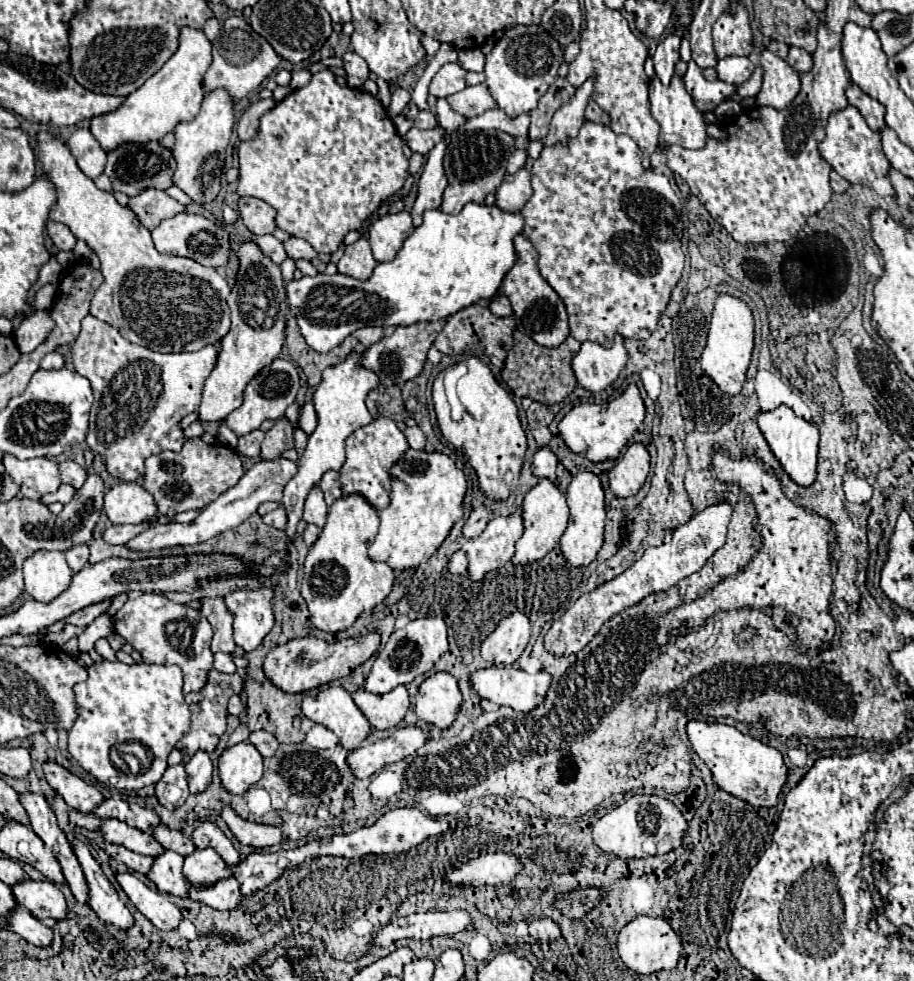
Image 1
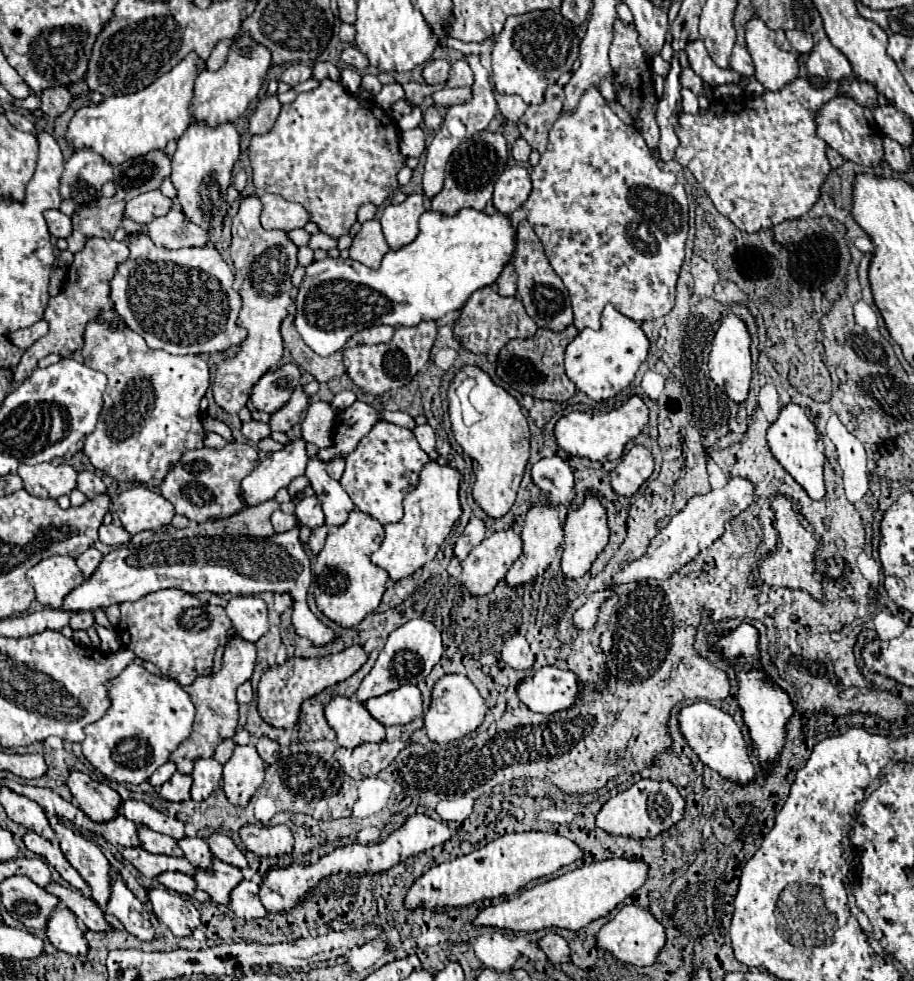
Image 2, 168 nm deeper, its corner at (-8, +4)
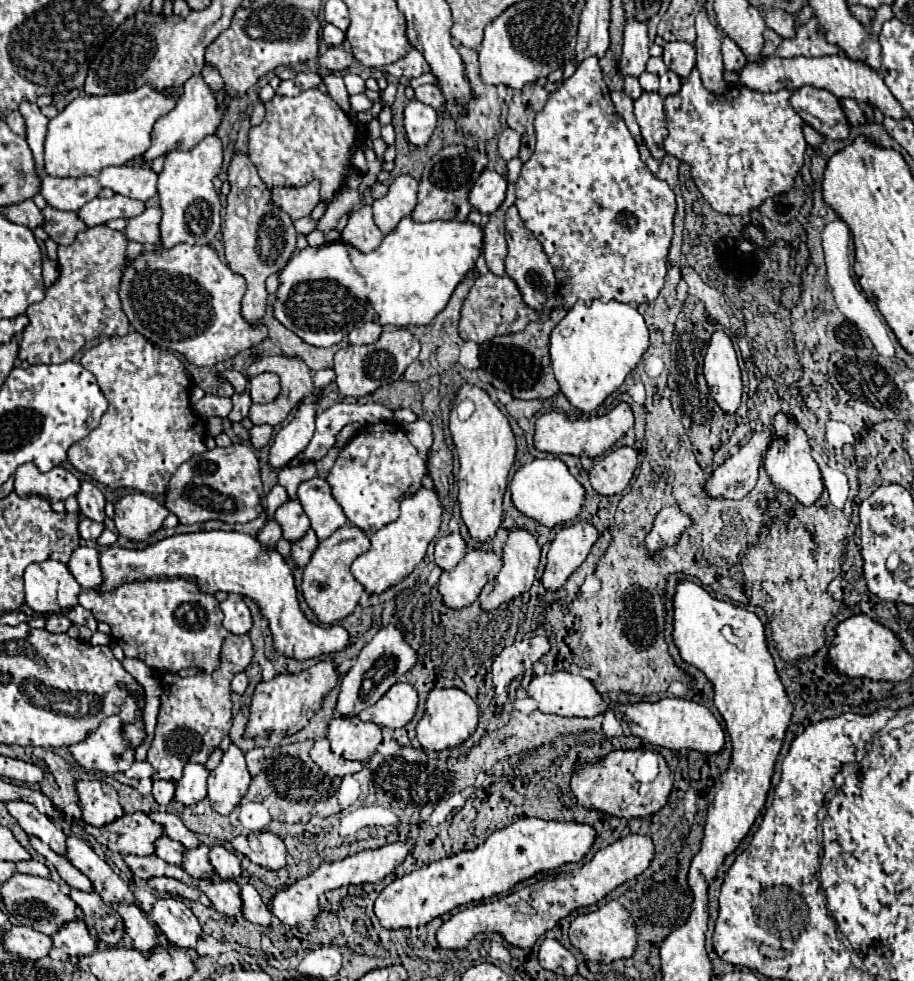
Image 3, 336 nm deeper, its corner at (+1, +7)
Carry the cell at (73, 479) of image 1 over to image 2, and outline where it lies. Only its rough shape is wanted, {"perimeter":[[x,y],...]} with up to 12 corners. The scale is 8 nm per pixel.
{"perimeter":[[90,471],[78,473],[78,489],[94,499],[106,493],[102,479]]}

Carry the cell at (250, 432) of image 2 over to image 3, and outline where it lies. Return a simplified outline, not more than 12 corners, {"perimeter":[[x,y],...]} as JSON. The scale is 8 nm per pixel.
{"perimeter":[[249,392],[233,394],[229,420],[241,422],[253,404]]}

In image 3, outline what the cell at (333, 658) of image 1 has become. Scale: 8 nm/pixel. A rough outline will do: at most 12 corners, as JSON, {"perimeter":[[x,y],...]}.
{"perimeter":[[321,660],[253,692],[245,736],[299,732],[339,680]]}

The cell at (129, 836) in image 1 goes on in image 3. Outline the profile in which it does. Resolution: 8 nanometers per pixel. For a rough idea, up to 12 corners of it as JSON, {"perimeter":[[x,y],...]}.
{"perimeter":[[159,836],[155,854],[169,864],[181,866],[185,846]]}

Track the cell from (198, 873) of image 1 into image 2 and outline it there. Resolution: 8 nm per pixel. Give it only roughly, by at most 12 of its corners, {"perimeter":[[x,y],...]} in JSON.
{"perimeter":[[214,859],[198,871],[198,889],[228,907],[232,889],[244,877],[238,867]]}

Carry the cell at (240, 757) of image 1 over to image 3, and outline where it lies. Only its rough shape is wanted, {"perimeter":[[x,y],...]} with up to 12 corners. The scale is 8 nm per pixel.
{"perimeter":[[235,744],[209,772],[207,798],[229,814],[251,784],[245,754]]}

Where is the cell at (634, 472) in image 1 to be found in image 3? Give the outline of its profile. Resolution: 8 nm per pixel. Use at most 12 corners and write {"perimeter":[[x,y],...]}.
{"perimeter":[[623,446],[589,472],[603,496],[621,494],[637,468],[637,450]]}

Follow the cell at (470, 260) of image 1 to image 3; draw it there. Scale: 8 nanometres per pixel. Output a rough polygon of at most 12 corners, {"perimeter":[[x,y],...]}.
{"perimeter":[[403,218],[375,252],[295,250],[273,304],[303,342],[429,324],[483,252]]}

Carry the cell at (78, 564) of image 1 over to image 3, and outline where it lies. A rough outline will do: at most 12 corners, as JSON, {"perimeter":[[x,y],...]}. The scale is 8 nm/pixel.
{"perimeter":[[79,546],[69,570],[83,590],[101,584],[99,552]]}

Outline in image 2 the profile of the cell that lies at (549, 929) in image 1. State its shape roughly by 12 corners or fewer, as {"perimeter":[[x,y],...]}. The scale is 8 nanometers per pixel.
{"perimeter":[[546,933],[538,945],[550,963],[570,961],[562,935]]}

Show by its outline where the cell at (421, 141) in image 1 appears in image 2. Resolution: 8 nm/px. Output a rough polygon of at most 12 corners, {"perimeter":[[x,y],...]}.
{"perimeter":[[416,127],[400,133],[400,153],[420,157],[424,133]]}

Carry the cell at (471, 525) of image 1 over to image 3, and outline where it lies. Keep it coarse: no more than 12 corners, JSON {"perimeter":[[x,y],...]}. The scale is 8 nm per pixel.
{"perimeter":[[461,532],[437,540],[435,562],[453,570],[465,556]]}

